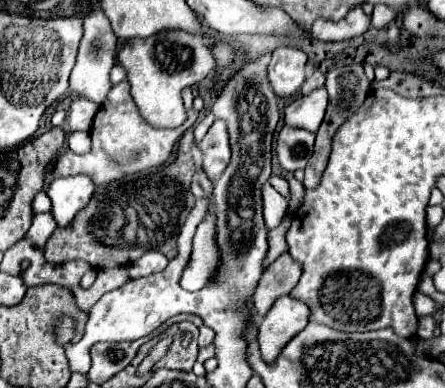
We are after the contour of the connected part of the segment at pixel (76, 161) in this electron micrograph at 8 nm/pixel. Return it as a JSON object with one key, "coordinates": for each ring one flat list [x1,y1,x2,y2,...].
{"coordinates":[[123,80,115,84,109,90,109,96,101,104,99,112,95,114,93,128,91,128,91,150,87,154,77,155,73,152,65,152,63,158,55,160,55,176,71,176,71,174,87,174,93,178,95,184,109,184,113,180,123,178,125,174,135,174,149,169,157,168,165,164,173,152,175,142,183,136,187,128,191,128,197,122,197,112,193,110,194,96,191,88,182,91,182,99,187,110,187,120,173,130,153,128,137,110,131,94,129,94,129,82]]}

